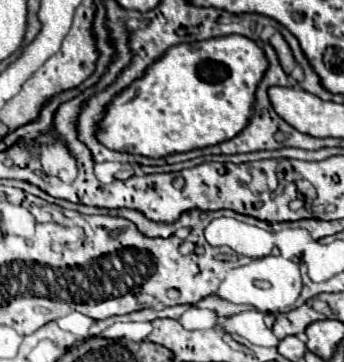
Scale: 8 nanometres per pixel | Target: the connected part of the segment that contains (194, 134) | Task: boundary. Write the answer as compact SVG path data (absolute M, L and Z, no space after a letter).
M226 35L200 43L182 43L170 47L162 59L146 69L142 79L134 81L108 105L106 117L100 123L98 139L108 149L152 159L230 141L248 127L252 119L252 107L256 103L256 89L266 71L268 59L262 47L242 35Z

